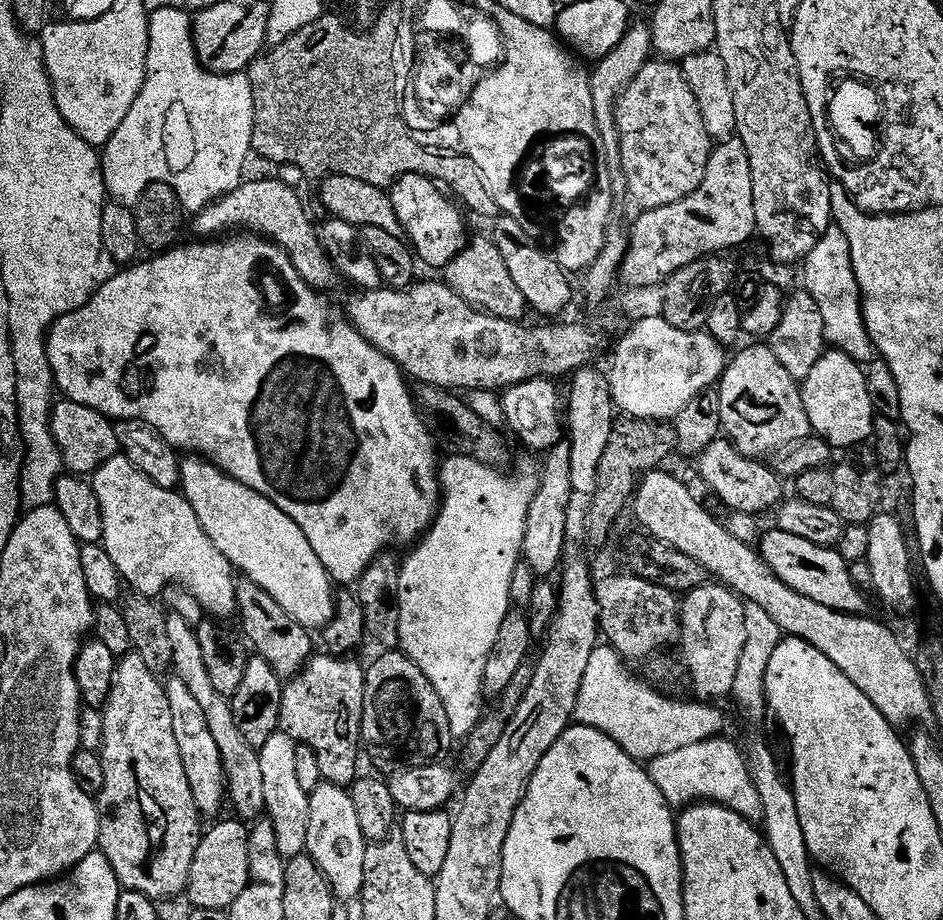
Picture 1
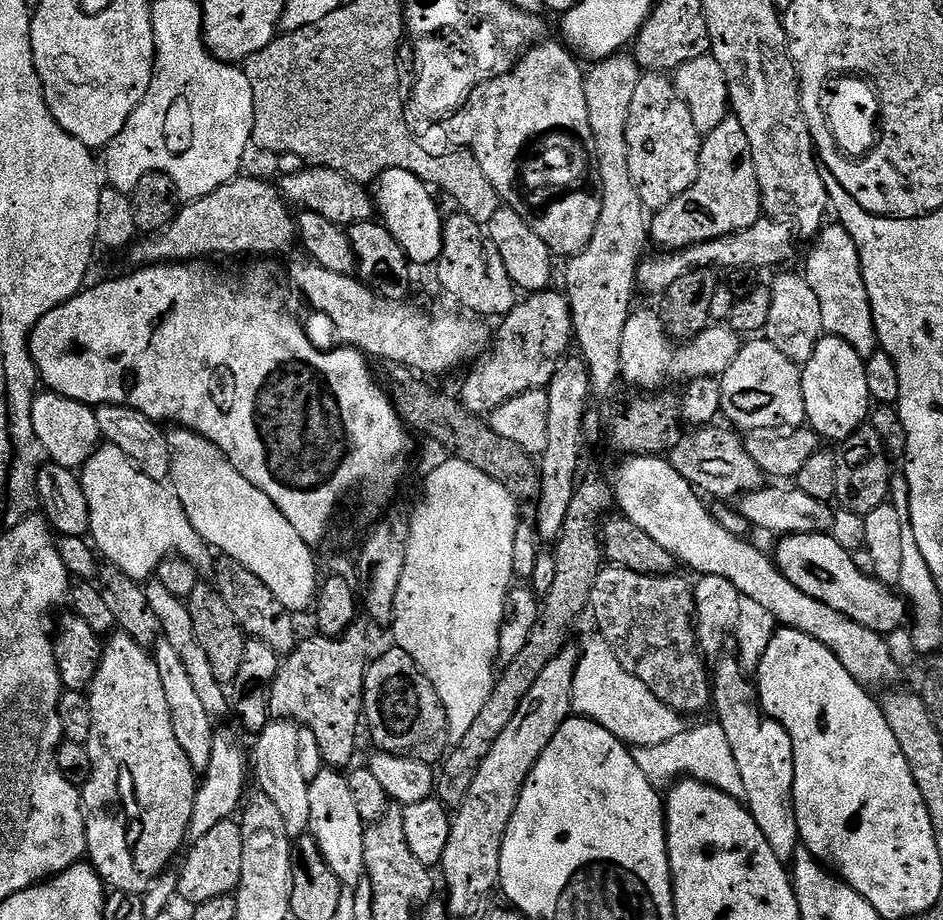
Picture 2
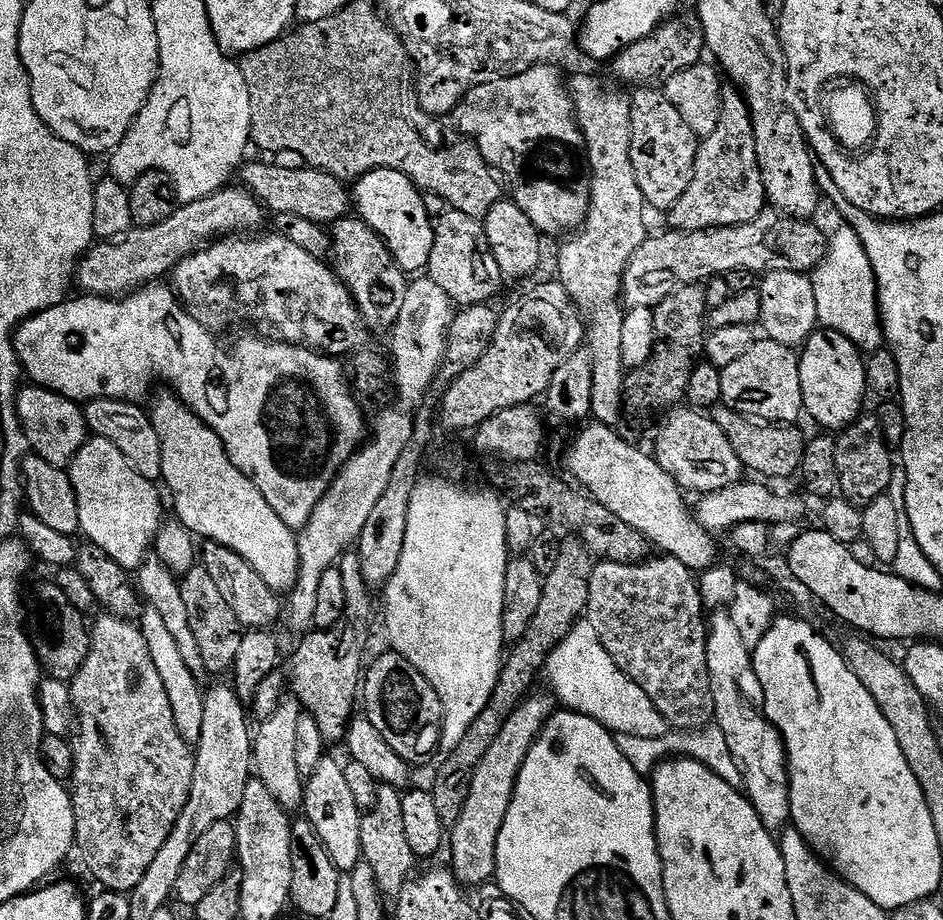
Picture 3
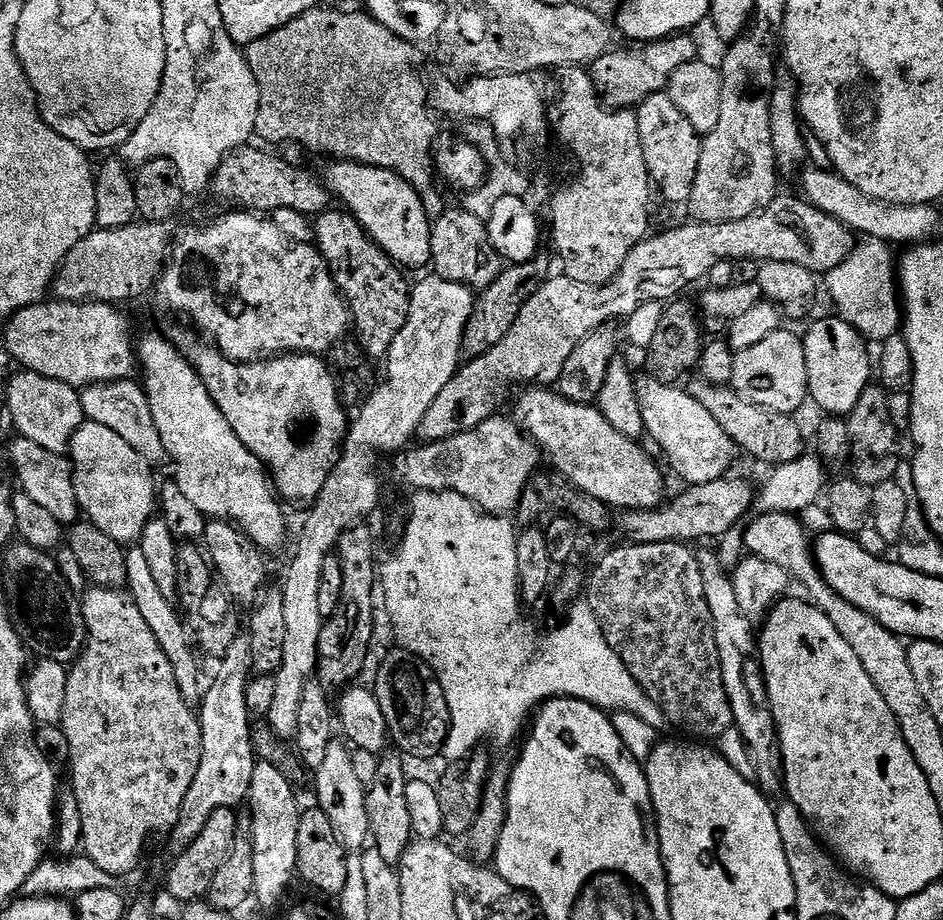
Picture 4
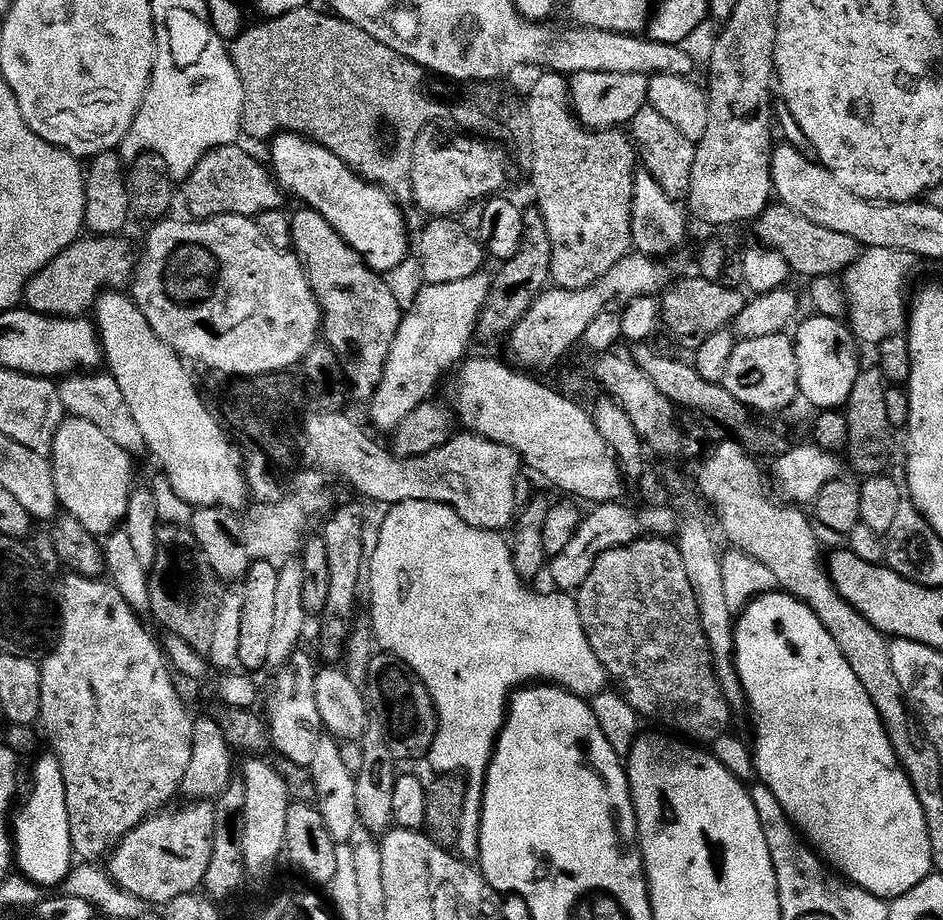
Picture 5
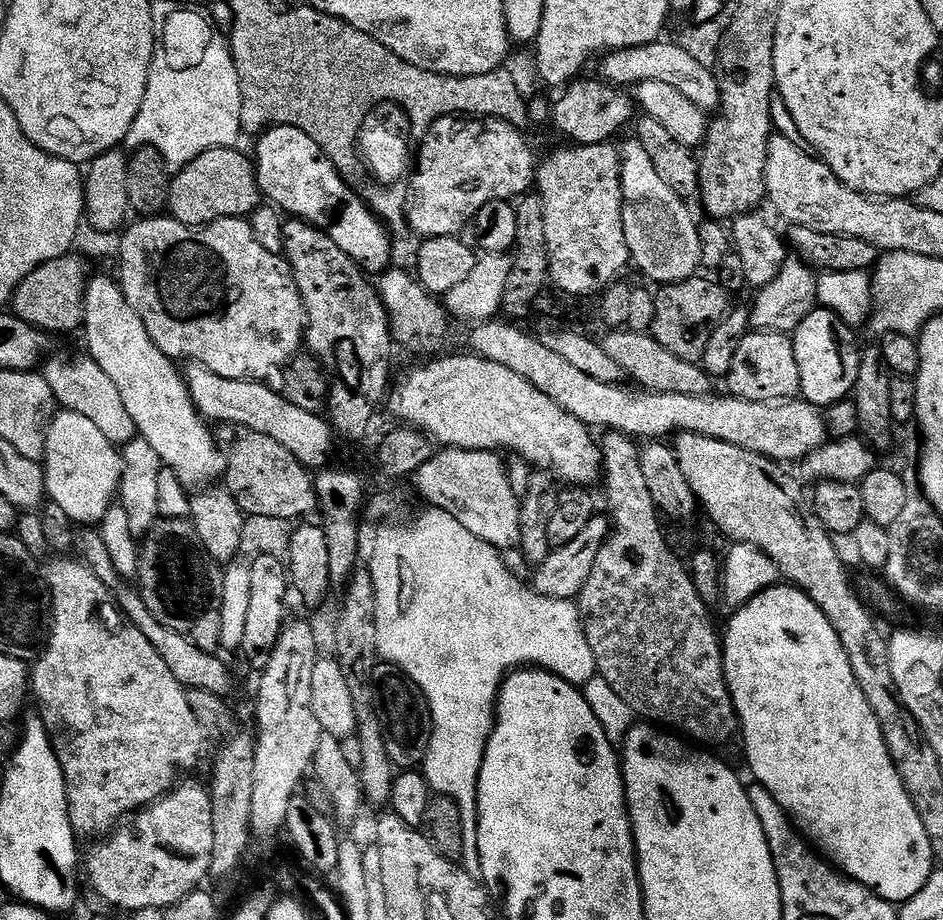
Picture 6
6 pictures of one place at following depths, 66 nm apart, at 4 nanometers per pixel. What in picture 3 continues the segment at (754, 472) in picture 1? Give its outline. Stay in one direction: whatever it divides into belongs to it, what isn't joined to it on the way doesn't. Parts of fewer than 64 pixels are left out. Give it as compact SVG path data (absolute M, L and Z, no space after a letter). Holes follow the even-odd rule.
M682 406L671 409L664 419L664 425L656 436L654 455L662 470L675 478L685 493L707 494L741 483L743 476L740 475L745 475L745 466L738 458L730 438L713 417Z

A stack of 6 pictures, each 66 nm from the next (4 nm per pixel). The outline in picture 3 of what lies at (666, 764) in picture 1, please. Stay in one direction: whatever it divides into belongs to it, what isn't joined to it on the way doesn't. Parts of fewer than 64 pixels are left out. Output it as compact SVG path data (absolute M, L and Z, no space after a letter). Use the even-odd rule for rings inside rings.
M715 726L672 730L667 736L658 738L640 738L634 734L622 733L616 736L616 745L618 750L622 750L622 758L626 758L626 762L630 762L630 766L634 766L634 770L638 770L638 774L645 778L651 777L665 758L687 758L702 762L730 786L739 789L744 787L744 776L738 762L734 762L734 754L730 754L726 734L722 734L722 730Z

